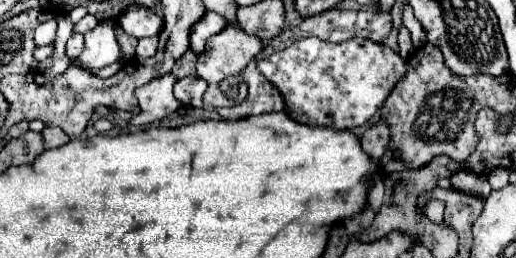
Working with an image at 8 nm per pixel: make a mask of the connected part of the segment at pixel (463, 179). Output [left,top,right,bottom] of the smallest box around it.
[451,171,491,199]

